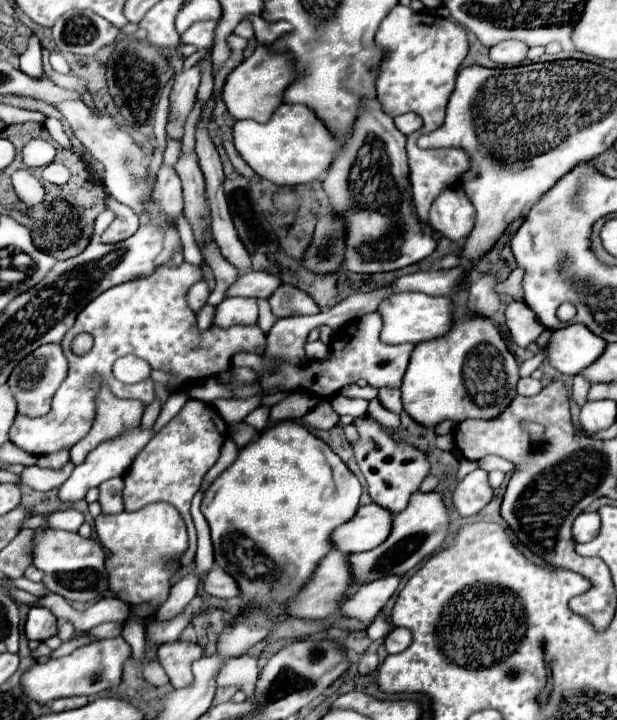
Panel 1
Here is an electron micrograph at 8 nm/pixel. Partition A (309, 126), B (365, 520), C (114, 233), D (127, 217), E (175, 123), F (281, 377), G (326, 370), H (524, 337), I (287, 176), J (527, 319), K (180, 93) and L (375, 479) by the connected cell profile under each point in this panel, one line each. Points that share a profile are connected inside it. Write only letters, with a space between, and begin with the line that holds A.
A I
B
C D
E K
F G
H J
L

